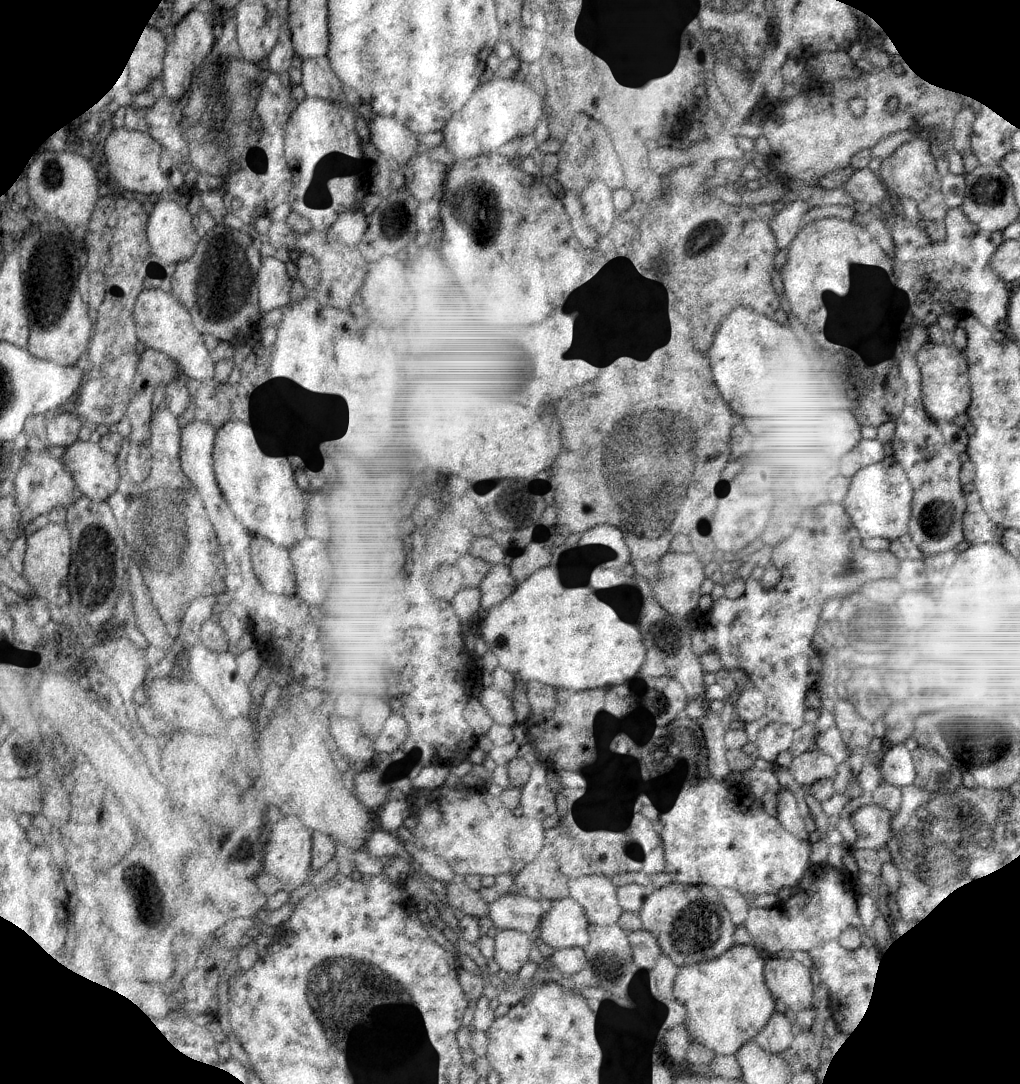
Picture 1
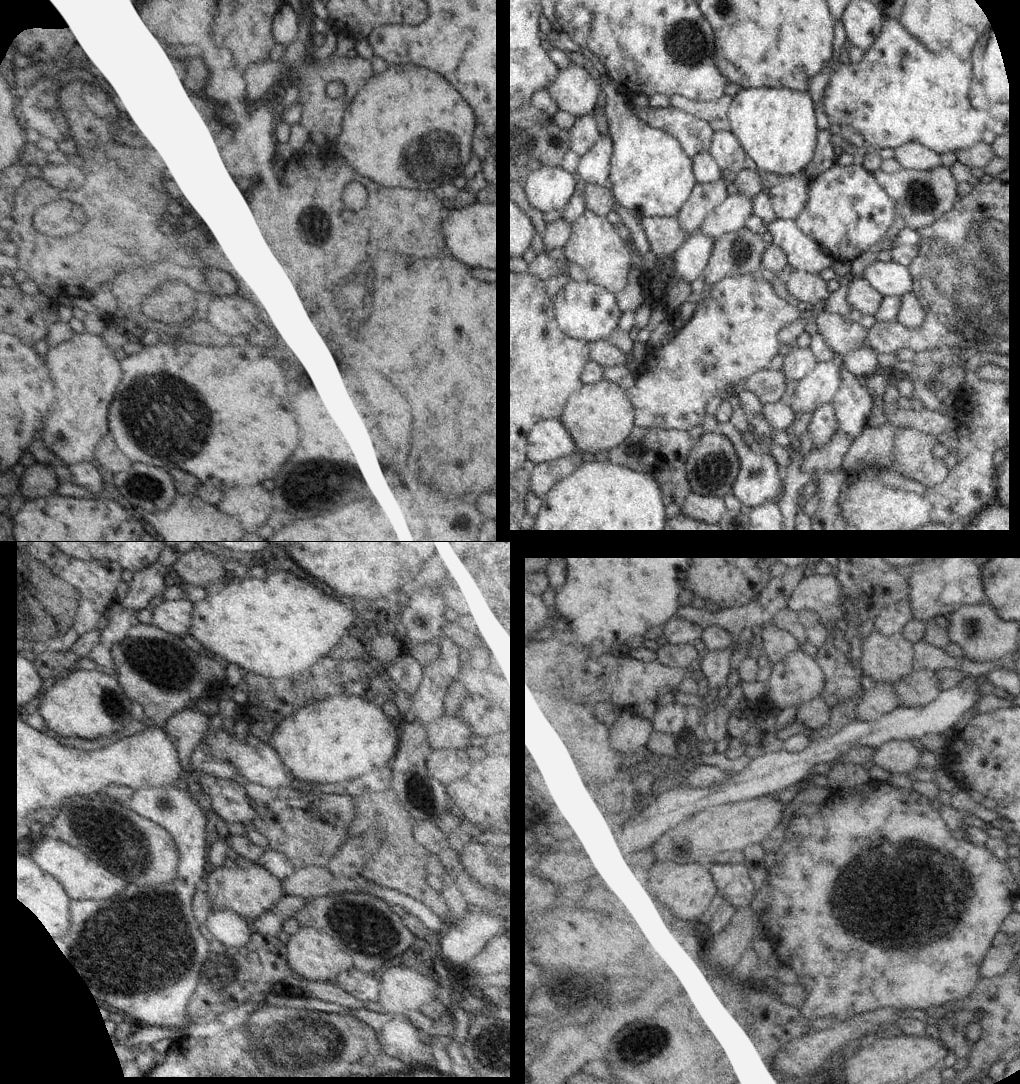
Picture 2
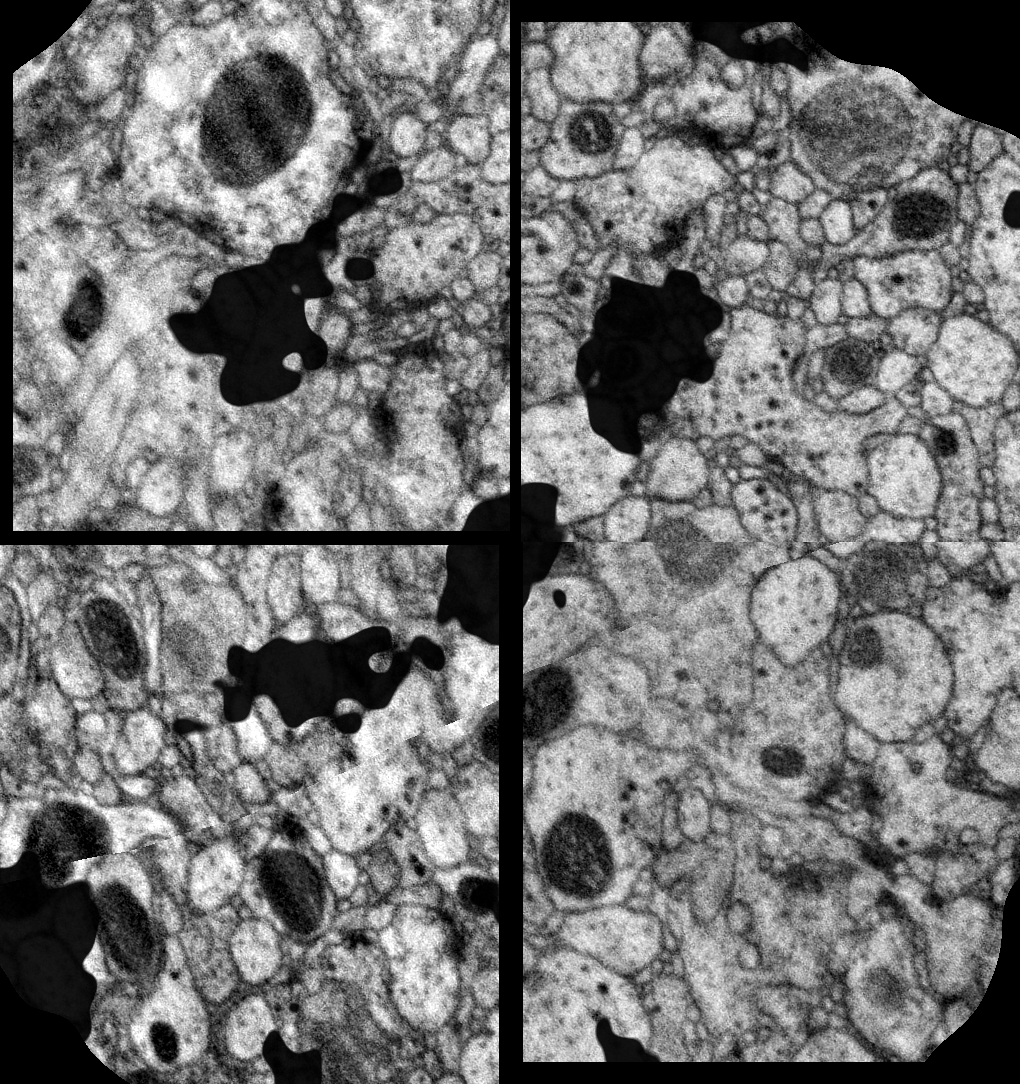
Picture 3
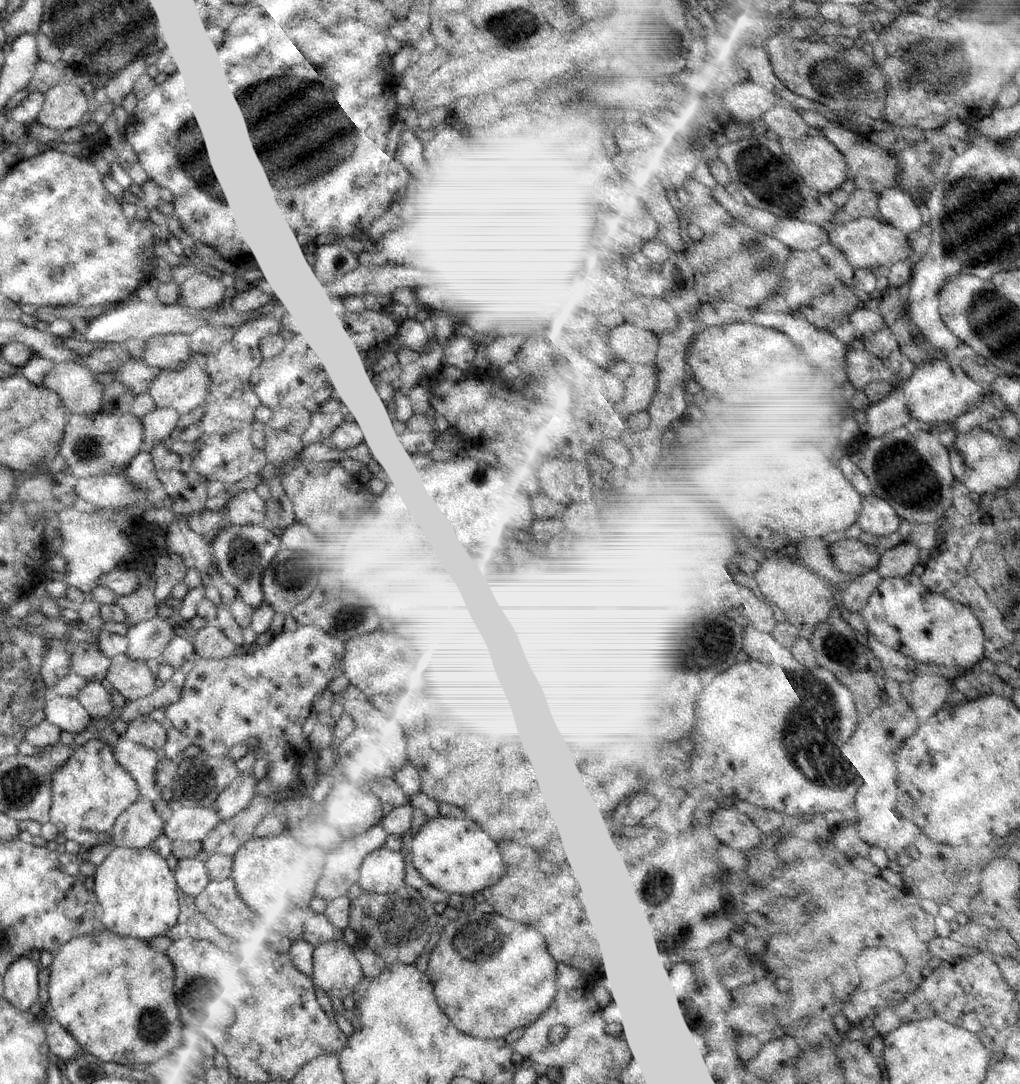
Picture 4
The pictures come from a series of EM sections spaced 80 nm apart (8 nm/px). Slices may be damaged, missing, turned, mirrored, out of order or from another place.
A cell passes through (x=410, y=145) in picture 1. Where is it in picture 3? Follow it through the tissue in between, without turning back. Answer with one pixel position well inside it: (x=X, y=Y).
(x=491, y=986)

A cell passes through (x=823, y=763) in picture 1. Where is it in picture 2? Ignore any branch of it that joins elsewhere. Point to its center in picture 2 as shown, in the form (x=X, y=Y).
(x=820, y=388)

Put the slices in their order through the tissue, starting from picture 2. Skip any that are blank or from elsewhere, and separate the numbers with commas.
2, 4, 3, 1

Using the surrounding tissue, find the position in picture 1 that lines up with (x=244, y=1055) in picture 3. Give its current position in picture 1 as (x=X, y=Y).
(x=128, y=141)

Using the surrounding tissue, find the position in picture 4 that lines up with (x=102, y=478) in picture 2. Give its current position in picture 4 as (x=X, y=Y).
(x=877, y=671)

